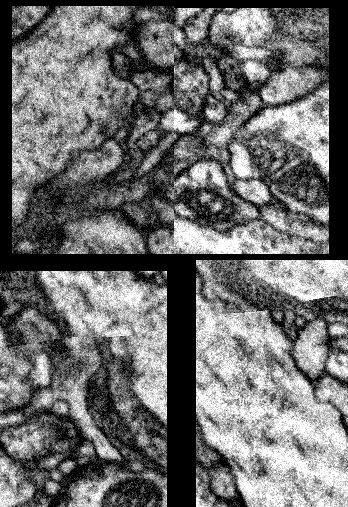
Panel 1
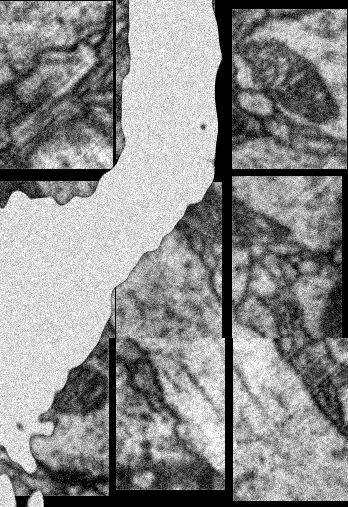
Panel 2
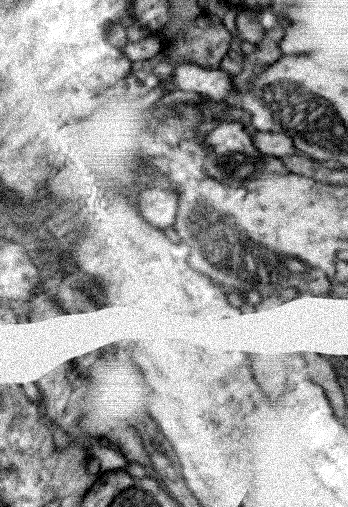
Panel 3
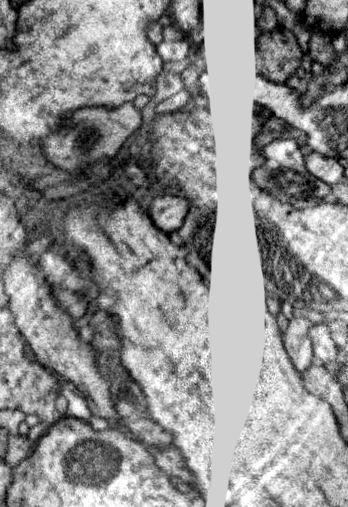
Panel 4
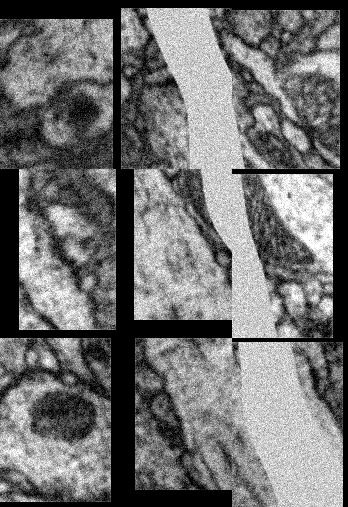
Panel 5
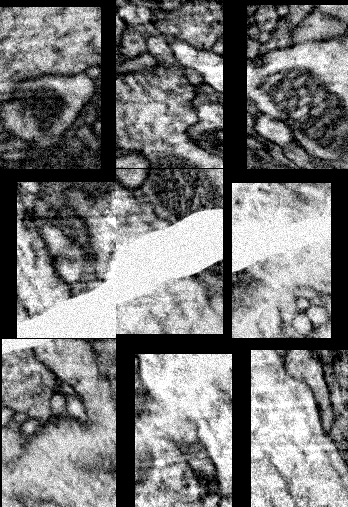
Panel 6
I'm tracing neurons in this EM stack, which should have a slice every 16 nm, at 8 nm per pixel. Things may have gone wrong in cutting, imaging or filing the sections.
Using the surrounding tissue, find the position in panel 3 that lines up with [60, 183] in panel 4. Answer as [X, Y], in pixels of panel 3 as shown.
[68, 218]

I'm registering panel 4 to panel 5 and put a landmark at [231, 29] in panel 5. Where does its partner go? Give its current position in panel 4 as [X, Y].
[193, 69]

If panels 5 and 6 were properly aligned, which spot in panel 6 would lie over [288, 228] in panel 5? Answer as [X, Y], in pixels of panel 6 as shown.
[252, 274]

